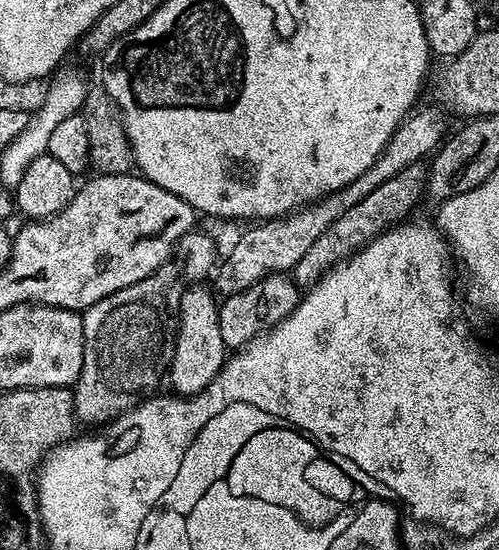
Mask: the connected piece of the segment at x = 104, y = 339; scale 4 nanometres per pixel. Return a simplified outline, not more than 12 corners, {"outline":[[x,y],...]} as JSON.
{"outline":[[192,229],[81,312],[74,418],[105,425],[167,378],[182,292],[215,270]]}

